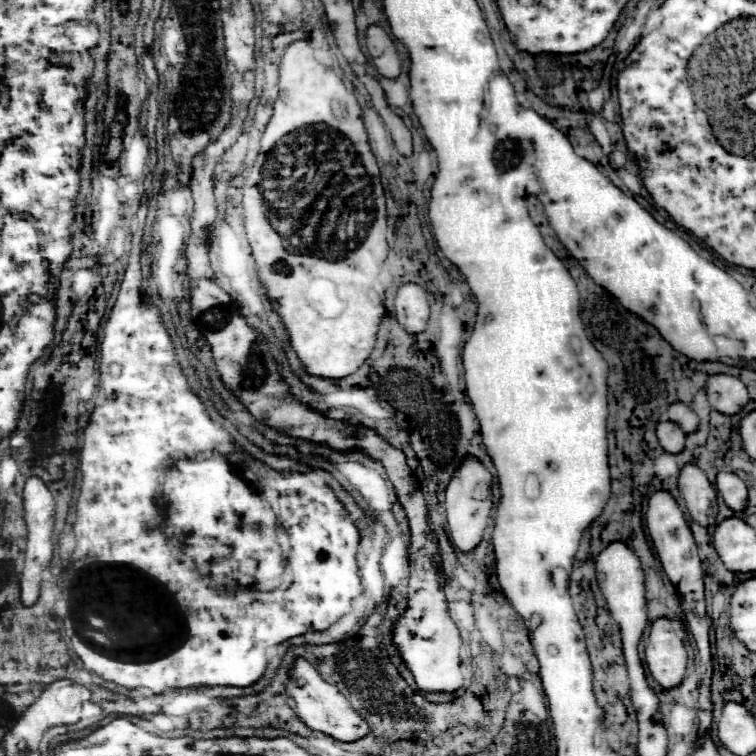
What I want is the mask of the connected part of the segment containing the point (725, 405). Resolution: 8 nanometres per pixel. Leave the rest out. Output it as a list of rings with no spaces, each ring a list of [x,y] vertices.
[[[716,374],[706,382],[710,406],[722,414],[738,414],[748,404],[748,390],[740,378]]]

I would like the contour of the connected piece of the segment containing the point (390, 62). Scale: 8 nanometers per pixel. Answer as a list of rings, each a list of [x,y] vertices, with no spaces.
[[[370,26],[366,32],[366,48],[384,78],[398,78],[400,76],[400,58],[394,48],[392,38],[380,28]]]

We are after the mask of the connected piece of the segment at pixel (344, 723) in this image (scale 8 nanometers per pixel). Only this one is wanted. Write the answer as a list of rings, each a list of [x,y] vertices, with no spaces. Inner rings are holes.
[[[304,658],[296,660],[296,668],[292,670],[290,682],[286,684],[286,692],[290,698],[296,700],[298,718],[304,724],[308,724],[312,730],[324,732],[324,734],[328,734],[336,740],[342,740],[342,742],[360,740],[370,732],[368,722],[352,708],[352,704],[346,700],[346,696],[342,696],[336,686],[324,682],[322,676],[316,672],[316,668],[310,662],[306,662]]]

